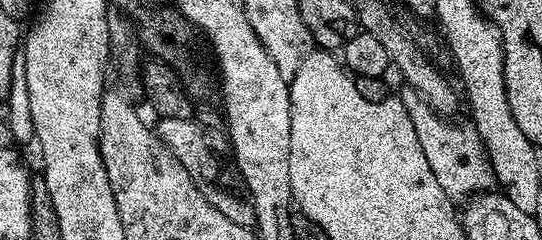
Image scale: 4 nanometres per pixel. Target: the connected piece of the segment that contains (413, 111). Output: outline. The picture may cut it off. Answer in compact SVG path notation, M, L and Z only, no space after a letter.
M404 89L401 97L409 120L413 124L413 132L417 132L417 140L421 140L421 152L425 152L425 160L429 160L429 168L433 168L433 176L437 176L437 184L441 184L441 192L450 198L452 203L459 204L480 193L487 181L492 181L493 167L487 150L483 147L478 129L474 125L458 126L455 120L448 120L437 113L416 90Z

